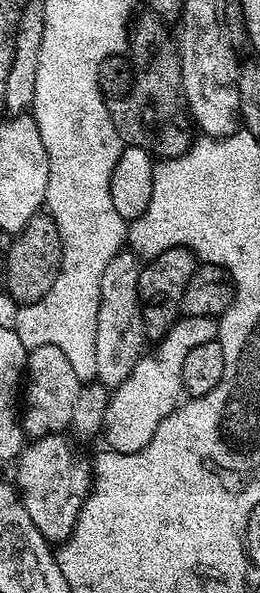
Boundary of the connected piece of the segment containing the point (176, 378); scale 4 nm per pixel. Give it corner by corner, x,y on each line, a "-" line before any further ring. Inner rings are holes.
181,316
163,337
157,339
153,350
151,347
141,354
130,376
111,391
108,399
102,431
102,438
108,441
105,442
107,449
119,454
136,454
150,444
154,432
158,432
158,424
162,424
182,401
182,364
186,364
190,348
217,341
219,333
220,323
213,316

